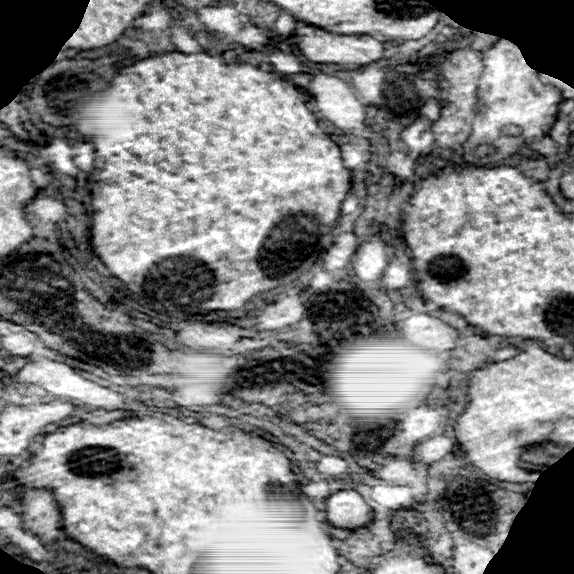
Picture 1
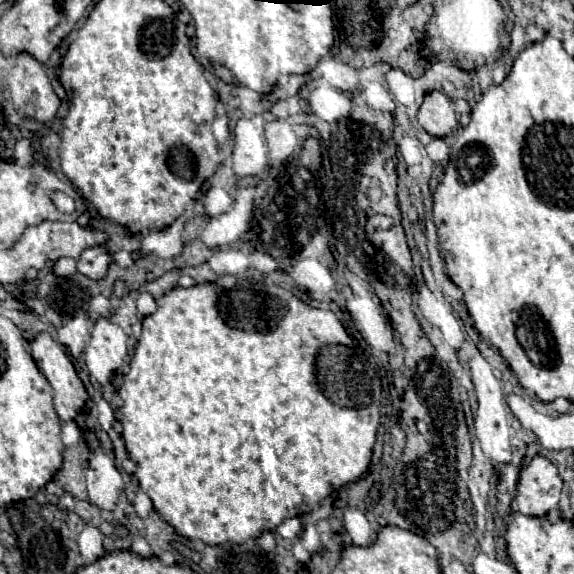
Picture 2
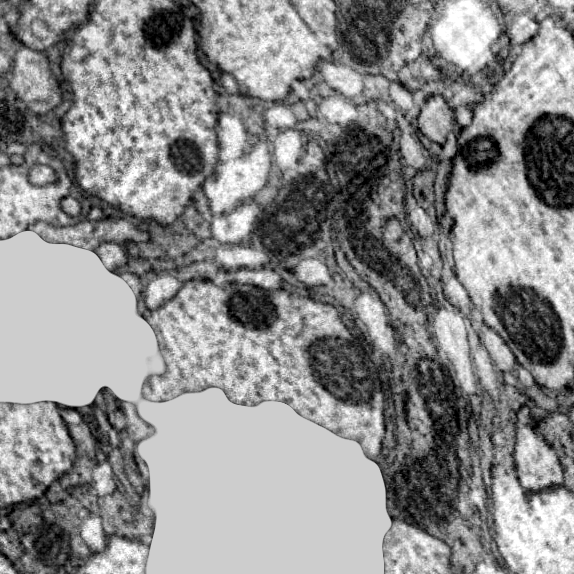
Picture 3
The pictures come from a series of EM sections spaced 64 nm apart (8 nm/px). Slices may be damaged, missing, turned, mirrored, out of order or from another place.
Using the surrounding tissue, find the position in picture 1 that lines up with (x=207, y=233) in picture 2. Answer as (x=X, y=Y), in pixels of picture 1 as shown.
(x=377, y=251)

